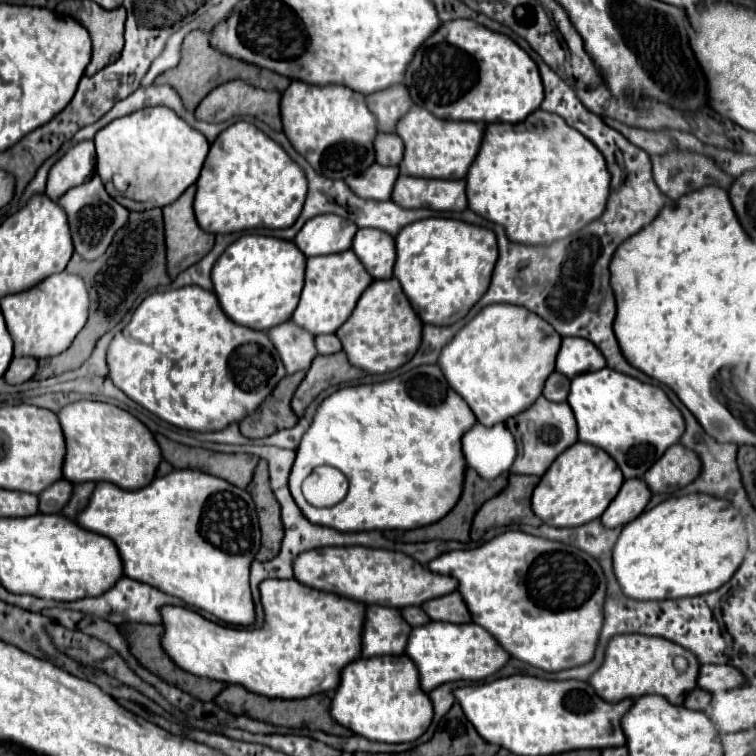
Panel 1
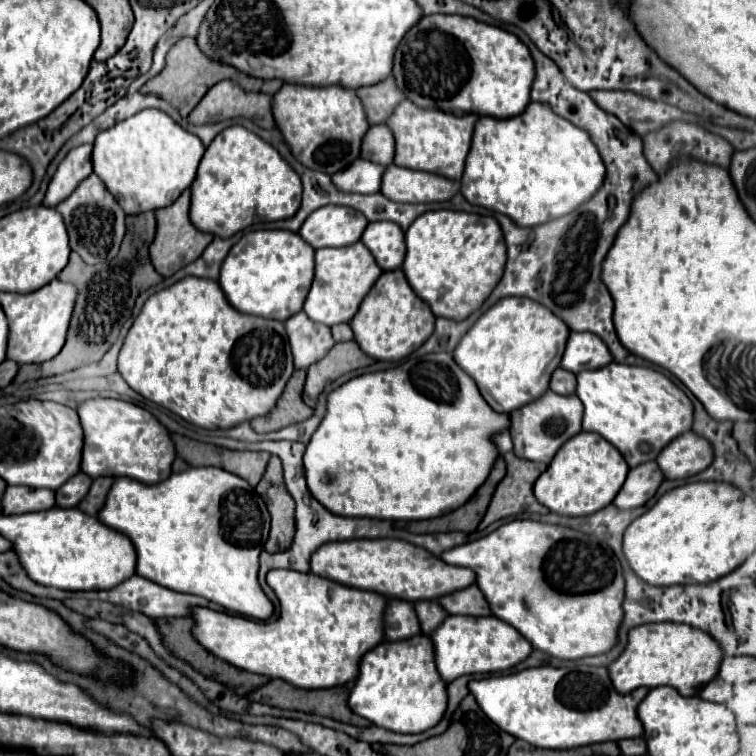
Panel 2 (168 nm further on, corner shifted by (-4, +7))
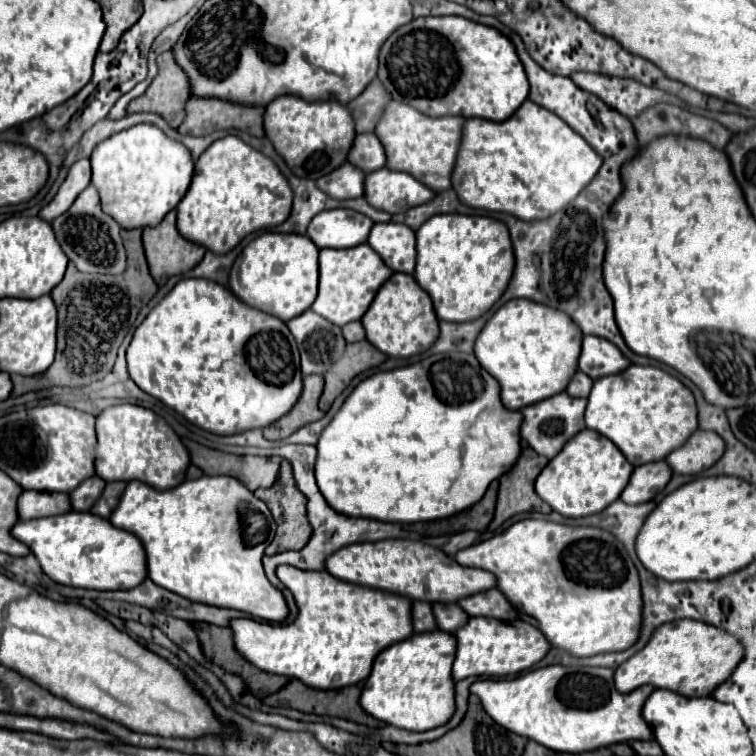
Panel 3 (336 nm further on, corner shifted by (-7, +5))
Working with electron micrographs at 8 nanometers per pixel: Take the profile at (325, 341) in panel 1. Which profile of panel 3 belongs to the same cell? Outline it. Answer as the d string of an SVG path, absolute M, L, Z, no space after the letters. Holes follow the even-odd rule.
M354 321L354 323L348 323L342 327L342 335L346 337L346 343L356 343L356 341L362 341L364 339L364 327L360 321Z

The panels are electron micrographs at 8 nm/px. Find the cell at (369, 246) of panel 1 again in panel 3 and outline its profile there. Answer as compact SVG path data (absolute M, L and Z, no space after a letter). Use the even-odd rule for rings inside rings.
M374 223L368 245L382 257L382 261L400 273L414 273L416 247L414 231L402 223Z

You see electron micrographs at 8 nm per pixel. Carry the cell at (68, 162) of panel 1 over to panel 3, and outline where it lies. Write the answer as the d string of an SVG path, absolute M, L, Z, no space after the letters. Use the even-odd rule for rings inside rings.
M90 159L76 161L70 167L70 171L68 171L64 183L60 185L56 197L38 215L42 219L46 219L46 221L54 221L58 215L66 213L70 209L70 205L74 203L74 199L88 187L90 175L92 175L92 171L90 171Z

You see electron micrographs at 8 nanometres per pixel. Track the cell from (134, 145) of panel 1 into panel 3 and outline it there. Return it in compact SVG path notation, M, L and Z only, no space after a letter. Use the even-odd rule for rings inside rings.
M140 123L108 137L96 145L90 161L92 183L100 193L102 209L106 209L122 229L158 225L164 215L182 201L194 175L190 149L184 149L180 141L166 137L166 133L160 133L160 129L150 123Z

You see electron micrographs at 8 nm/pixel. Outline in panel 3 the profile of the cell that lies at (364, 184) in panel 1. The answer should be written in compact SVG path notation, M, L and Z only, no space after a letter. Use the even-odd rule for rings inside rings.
M346 163L334 173L328 173L326 181L324 177L320 177L318 187L334 199L356 199L364 197L364 177L366 173L362 173L352 163Z

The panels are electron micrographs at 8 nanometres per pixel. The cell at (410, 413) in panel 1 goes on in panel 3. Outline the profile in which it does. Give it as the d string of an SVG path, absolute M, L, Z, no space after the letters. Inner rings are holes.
M442 353L442 355L430 355L414 365L406 365L400 369L392 371L382 371L374 373L368 379L360 381L354 391L346 397L344 405L340 411L334 415L330 425L322 431L320 441L316 443L318 457L316 457L316 481L320 487L320 493L324 495L326 503L348 517L370 517L378 521L392 521L392 523L418 523L418 521L434 521L434 519L444 519L452 517L474 503L482 499L486 493L488 485L504 475L518 459L520 455L520 423L522 423L522 413L520 411L508 411L502 401L500 401L500 385L498 381L488 375L476 357L472 353Z

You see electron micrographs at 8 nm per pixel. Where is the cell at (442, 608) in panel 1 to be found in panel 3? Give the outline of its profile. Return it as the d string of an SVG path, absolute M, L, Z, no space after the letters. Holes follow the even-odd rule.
M494 587L488 591L480 591L476 595L464 597L458 601L458 605L470 615L470 617L494 617L500 621L514 621L516 611L508 603L508 599Z

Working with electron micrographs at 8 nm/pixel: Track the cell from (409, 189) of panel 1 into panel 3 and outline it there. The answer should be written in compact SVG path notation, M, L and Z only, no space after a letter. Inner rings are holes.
M388 167L368 173L364 187L364 197L368 203L390 213L400 213L414 205L422 205L436 195L410 173L392 171Z

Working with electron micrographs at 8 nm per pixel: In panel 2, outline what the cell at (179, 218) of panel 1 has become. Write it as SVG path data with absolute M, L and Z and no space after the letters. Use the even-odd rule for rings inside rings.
M189 189L183 191L183 195L179 195L179 199L165 207L165 209L157 209L155 211L155 219L157 219L157 233L155 233L155 239L151 243L151 263L153 267L157 269L159 275L163 277L171 277L173 273L177 273L181 267L193 263L203 251L205 247L213 241L213 235L207 235L207 233L201 233L199 229L193 227L193 223L189 221L189 199L191 199L191 193Z

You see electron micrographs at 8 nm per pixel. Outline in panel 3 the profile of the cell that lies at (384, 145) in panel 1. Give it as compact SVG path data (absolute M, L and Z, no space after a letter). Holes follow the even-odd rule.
M376 133L358 135L348 153L348 161L368 173L386 167L386 151L384 151L380 139L376 137Z

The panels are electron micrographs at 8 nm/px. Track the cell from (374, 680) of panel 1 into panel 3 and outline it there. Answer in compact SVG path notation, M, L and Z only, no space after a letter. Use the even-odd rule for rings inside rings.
M440 629L430 633L414 633L412 637L386 647L376 657L372 673L364 683L360 697L362 709L378 721L406 731L430 731L444 725L454 713L454 679L450 677L450 661L454 661L454 635L442 633Z

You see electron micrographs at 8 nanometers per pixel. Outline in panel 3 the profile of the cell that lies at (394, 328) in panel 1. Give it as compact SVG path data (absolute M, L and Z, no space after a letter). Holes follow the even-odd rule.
M394 273L376 293L370 309L360 319L366 329L366 339L378 351L390 357L412 357L426 351L438 337L438 317L428 293L408 273Z

